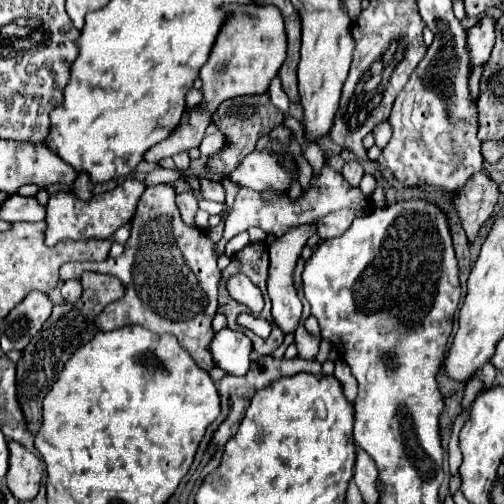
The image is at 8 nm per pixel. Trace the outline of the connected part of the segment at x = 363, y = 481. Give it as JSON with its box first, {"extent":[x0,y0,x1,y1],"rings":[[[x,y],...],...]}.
{"extent":[355,446,379,500],"rings":[[[357,446],[357,464],[355,464],[355,482],[363,494],[365,500],[379,500],[379,494],[375,490],[375,480],[377,480],[377,466],[367,452]]]}

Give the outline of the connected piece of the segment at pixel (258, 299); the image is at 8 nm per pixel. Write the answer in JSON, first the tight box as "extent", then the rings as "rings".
{"extent":[227,276,263,312],"rings":[[[231,276],[227,280],[227,288],[229,288],[229,294],[251,308],[251,312],[261,312],[263,310],[263,294],[261,290],[251,284],[251,280],[247,280],[247,276]]]}

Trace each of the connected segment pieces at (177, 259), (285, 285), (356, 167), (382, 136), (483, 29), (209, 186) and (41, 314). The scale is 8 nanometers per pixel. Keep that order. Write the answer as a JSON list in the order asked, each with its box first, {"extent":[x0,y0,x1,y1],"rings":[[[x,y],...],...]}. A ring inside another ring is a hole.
[{"extent":[59,184,221,370],"rings":[[[171,184],[145,188],[135,216],[131,218],[131,236],[125,242],[125,252],[115,260],[67,262],[59,270],[59,276],[63,282],[81,278],[83,272],[101,272],[119,278],[125,286],[125,296],[119,302],[105,306],[95,318],[97,328],[109,332],[127,324],[139,324],[157,334],[175,334],[199,368],[211,370],[215,364],[211,352],[207,352],[207,344],[215,334],[211,320],[217,312],[221,270],[217,268],[217,256],[213,252],[215,244],[203,230],[195,230],[181,220],[175,196],[177,190]]]},{"extent":[267,223,317,334],"rings":[[[315,223],[304,224],[287,232],[287,236],[281,236],[275,240],[275,244],[269,246],[269,258],[271,258],[271,276],[267,278],[267,290],[273,302],[273,320],[275,324],[279,324],[279,328],[283,330],[283,334],[293,334],[297,330],[297,324],[301,320],[301,300],[297,298],[295,286],[293,286],[293,268],[297,258],[301,256],[301,248],[307,244],[307,238],[313,236],[317,232]]]},{"extent":[341,160,363,186],"rings":[[[357,160],[345,162],[345,166],[343,166],[343,170],[341,170],[341,176],[343,176],[351,186],[359,186],[361,176],[363,176],[363,166],[361,166],[361,162],[357,162]]]},{"extent":[373,122,393,148],"rings":[[[389,122],[379,124],[379,126],[373,130],[373,134],[375,134],[375,144],[377,144],[379,148],[383,148],[383,146],[389,142],[391,132],[393,132],[393,128],[391,128],[391,124],[389,124]]]},{"extent":[467,18,495,70],"rings":[[[483,18],[467,32],[467,52],[469,52],[471,70],[475,70],[477,66],[483,66],[489,60],[491,48],[495,44],[493,22],[495,22],[493,18]]]},{"extent":[199,176,225,202],"rings":[[[201,176],[199,182],[201,182],[201,194],[203,194],[203,198],[215,200],[215,202],[225,202],[225,190],[223,190],[221,182],[213,182],[207,176]]]},{"extent":[1,290,51,352],"rings":[[[33,290],[27,294],[23,302],[19,302],[3,320],[1,324],[1,348],[3,352],[9,350],[23,350],[29,340],[39,332],[43,322],[51,314],[51,300],[45,292]]]}]

